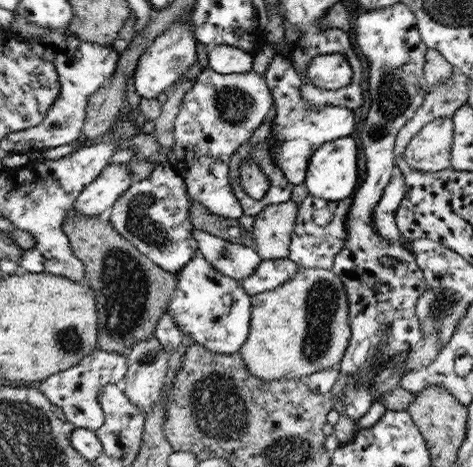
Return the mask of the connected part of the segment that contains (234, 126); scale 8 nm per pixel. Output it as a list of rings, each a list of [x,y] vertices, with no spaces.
[[[205,68],[194,80],[193,87],[187,91],[174,122],[174,159],[171,165],[184,178],[190,198],[208,208],[211,214],[233,219],[240,219],[244,215],[243,207],[230,185],[229,160],[245,141],[249,141],[265,119],[271,118],[274,109],[274,100],[267,82],[254,71],[247,74],[219,74],[218,71]]]

